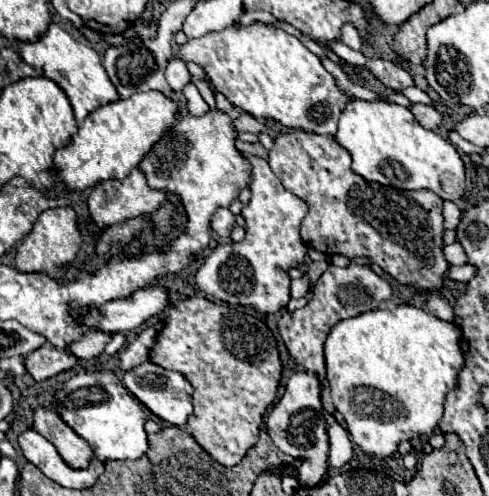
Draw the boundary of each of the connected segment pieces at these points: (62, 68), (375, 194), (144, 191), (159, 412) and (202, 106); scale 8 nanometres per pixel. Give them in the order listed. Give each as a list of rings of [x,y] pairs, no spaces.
[[[51,23],[49,29],[33,43],[23,43],[23,41],[17,41],[13,43],[15,45],[15,51],[21,55],[21,59],[25,63],[29,63],[31,67],[39,69],[43,77],[51,79],[53,83],[57,83],[65,95],[69,97],[71,101],[71,107],[73,107],[73,113],[75,113],[75,119],[81,123],[89,113],[93,113],[95,109],[107,105],[107,103],[113,103],[119,99],[119,93],[115,91],[115,87],[111,85],[105,69],[103,69],[103,63],[101,63],[101,57],[95,53],[95,49],[87,43],[77,43],[67,31],[63,31],[59,25]]]
[[[293,129],[289,133],[283,133],[275,139],[273,149],[269,151],[269,165],[273,173],[281,179],[285,189],[295,193],[299,199],[303,199],[309,207],[309,213],[305,215],[301,223],[301,239],[307,247],[313,247],[325,255],[341,253],[349,259],[355,257],[367,257],[375,265],[379,265],[385,273],[389,273],[395,281],[407,287],[419,287],[429,293],[427,297],[427,311],[443,321],[453,321],[455,313],[449,301],[441,295],[441,289],[445,287],[447,273],[449,273],[449,261],[443,253],[443,201],[435,197],[435,193],[421,189],[421,191],[399,191],[393,187],[385,187],[373,181],[365,181],[361,175],[357,175],[351,169],[351,155],[347,149],[343,149],[333,137],[329,135],[317,135],[317,133],[305,133],[301,129]]]
[[[137,167],[125,179],[107,179],[107,181],[97,183],[89,195],[89,213],[91,213],[93,221],[103,229],[107,225],[113,225],[113,223],[155,211],[165,201],[165,197],[167,197],[167,193],[163,189],[151,189],[149,187],[145,173]]]
[[[145,361],[143,365],[127,371],[123,383],[151,413],[155,413],[159,419],[163,419],[169,425],[181,427],[187,423],[187,417],[193,413],[193,405],[191,405],[193,387],[181,373],[167,371],[159,365],[153,365],[151,361]]]
[[[187,83],[185,89],[183,89],[183,93],[185,93],[185,97],[187,97],[187,109],[189,109],[195,117],[203,117],[203,115],[209,111],[207,103],[203,101],[203,97],[199,95],[199,91],[197,91],[197,87],[195,87],[193,83]]]

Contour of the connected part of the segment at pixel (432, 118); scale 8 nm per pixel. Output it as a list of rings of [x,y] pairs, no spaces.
[[[413,103],[411,113],[413,113],[413,115],[417,117],[417,121],[419,121],[425,129],[429,129],[429,131],[435,131],[435,129],[441,127],[441,123],[443,123],[443,115],[441,115],[437,109],[429,107],[429,105]]]

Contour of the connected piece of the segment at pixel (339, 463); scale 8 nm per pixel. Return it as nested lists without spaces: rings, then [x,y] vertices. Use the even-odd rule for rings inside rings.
[[[335,415],[327,417],[327,433],[331,441],[331,451],[329,451],[329,469],[341,469],[345,463],[351,461],[353,457],[353,445],[345,433],[345,429],[339,425]]]

